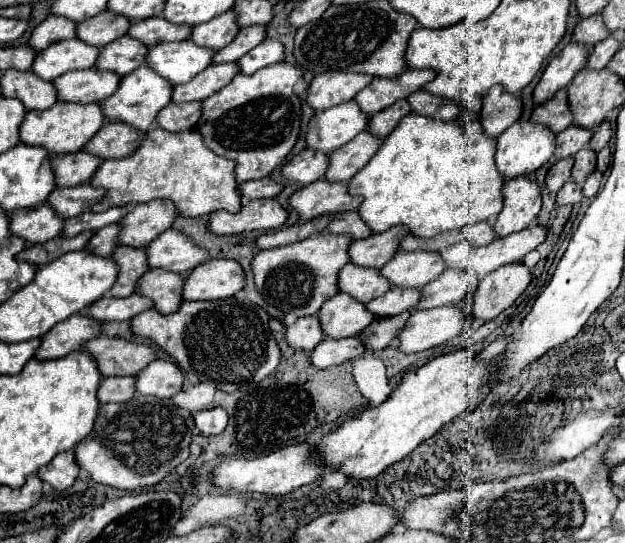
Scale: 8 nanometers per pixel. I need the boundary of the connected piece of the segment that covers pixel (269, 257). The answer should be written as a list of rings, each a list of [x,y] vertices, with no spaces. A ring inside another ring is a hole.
[[[314,235],[306,241],[286,245],[284,249],[258,251],[252,259],[254,283],[268,305],[280,309],[282,313],[294,313],[296,317],[316,315],[324,301],[338,293],[336,281],[342,265],[348,263],[348,245],[352,239],[348,235]]]

